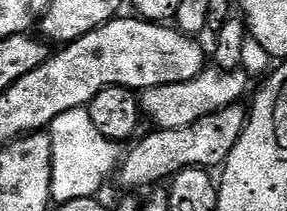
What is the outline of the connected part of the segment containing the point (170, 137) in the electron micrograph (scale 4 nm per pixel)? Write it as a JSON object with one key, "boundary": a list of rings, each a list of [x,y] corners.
{"boundary":[[[236,104],[212,112],[209,116],[204,116],[201,120],[189,124],[188,127],[173,128],[172,130],[152,129],[152,134],[145,135],[143,139],[140,137],[134,143],[136,146],[128,154],[126,151],[122,155],[117,179],[119,178],[120,184],[127,189],[127,192],[135,192],[131,190],[166,183],[176,174],[189,168],[222,167],[227,157],[233,152],[233,148],[237,148],[237,140],[241,140],[243,130],[247,126],[248,113],[246,105]]]}

